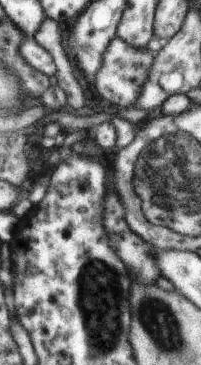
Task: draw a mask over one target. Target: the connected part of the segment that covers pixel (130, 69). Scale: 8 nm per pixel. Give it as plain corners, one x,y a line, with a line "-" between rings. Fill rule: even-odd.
120,37
114,38
106,49
105,60
102,61
102,68
98,70
92,84
96,92
106,98
108,102
116,104
119,109
134,108
138,98
141,97
145,82
149,80
150,69
153,68
154,57
147,49
134,48

